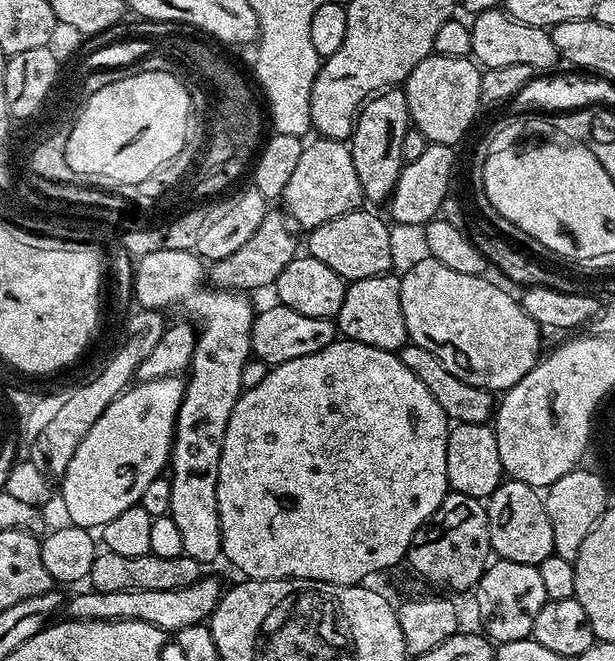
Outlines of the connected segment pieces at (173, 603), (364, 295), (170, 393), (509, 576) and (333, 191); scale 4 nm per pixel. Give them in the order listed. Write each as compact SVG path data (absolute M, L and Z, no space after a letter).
M202 576L198 582L178 590L98 591L89 589L74 595L65 603L64 610L73 620L134 620L146 621L167 633L203 623L211 617L222 595L222 587L214 578Z
M389 274L351 281L345 287L342 306L334 317L334 323L343 339L362 342L366 346L378 346L378 350L399 353L410 340L404 317L401 277Z
M180 376L136 382L102 410L102 418L78 442L78 450L59 481L58 496L64 499L64 512L75 527L96 530L118 518L122 510L137 507L146 486L169 467L184 386Z
M499 558L493 559L485 568L482 578L476 583L475 596L476 612L480 615L479 627L483 635L497 645L529 639L534 618L538 618L538 610L542 610L544 603L549 600L537 565Z
M316 138L313 144L305 143L302 158L298 158L282 197L282 207L289 217L301 229L311 230L322 226L322 222L330 222L330 218L338 218L338 214L357 211L364 203L362 182L358 182L358 173L354 170L351 147L342 140L323 138Z

